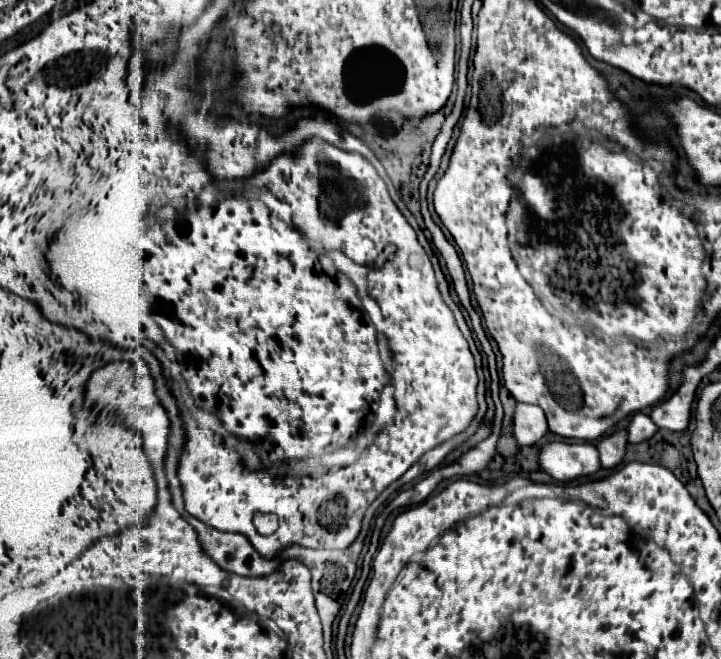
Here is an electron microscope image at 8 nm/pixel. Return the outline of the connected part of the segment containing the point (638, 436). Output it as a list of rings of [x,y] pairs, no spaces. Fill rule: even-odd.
[[[637,413],[633,415],[627,431],[629,431],[629,443],[641,443],[641,441],[651,439],[659,431],[659,427],[651,421],[649,415]]]

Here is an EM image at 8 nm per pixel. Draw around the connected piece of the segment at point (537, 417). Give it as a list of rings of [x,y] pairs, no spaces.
[[[517,403],[513,429],[515,429],[515,437],[519,445],[535,445],[549,431],[549,425],[541,407]]]

